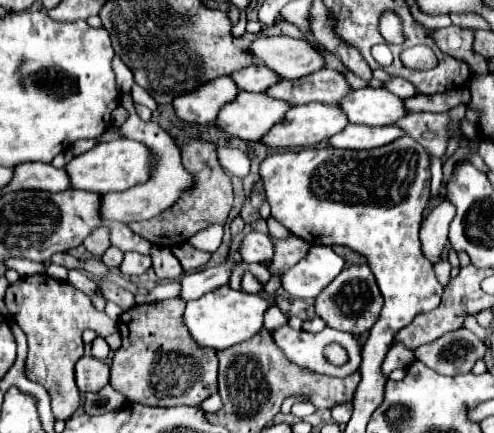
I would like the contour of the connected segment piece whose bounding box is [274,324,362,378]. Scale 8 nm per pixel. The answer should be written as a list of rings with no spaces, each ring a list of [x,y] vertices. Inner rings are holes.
[[[286,324],[286,326],[282,326],[282,328],[278,328],[278,330],[274,332],[274,342],[278,344],[278,348],[286,354],[286,358],[288,358],[290,362],[294,362],[294,364],[298,364],[298,366],[302,366],[302,368],[310,368],[312,372],[326,374],[326,376],[336,376],[336,378],[350,376],[352,372],[358,370],[360,360],[362,360],[362,358],[360,358],[362,346],[360,346],[358,336],[348,334],[348,332],[334,330],[334,328],[330,328],[330,326],[326,326],[326,328],[324,328],[322,332],[318,332],[318,334],[310,334],[310,332],[304,332],[304,330],[292,330],[292,328]],[[330,342],[338,342],[340,346],[346,348],[350,360],[348,360],[344,366],[334,366],[334,364],[330,364],[330,362],[324,358],[324,346],[330,344]]]

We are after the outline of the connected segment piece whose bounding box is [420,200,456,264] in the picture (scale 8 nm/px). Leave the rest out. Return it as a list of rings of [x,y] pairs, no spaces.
[[[444,200],[420,226],[420,248],[430,264],[436,264],[442,258],[444,246],[448,242],[448,226],[454,218],[454,212],[456,210],[452,208],[452,204]]]

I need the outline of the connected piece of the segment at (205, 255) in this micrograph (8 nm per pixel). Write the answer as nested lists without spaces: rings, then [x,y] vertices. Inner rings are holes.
[[[188,242],[186,244],[178,244],[178,246],[172,246],[172,254],[180,260],[184,272],[192,272],[196,268],[202,268],[208,264],[210,260],[210,252],[202,252],[202,250],[196,250],[194,246],[190,246]]]

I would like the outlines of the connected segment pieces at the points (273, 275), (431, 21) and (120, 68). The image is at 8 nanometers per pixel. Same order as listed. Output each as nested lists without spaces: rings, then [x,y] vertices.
[[[290,234],[286,240],[274,240],[272,238],[272,242],[276,244],[276,252],[274,252],[274,260],[270,264],[270,270],[268,270],[270,280],[266,282],[264,290],[271,297],[275,297],[276,290],[282,286],[278,280],[280,272],[286,272],[286,268],[290,268],[298,260],[302,260],[302,254],[308,250],[308,244],[294,234]]]
[[[417,4],[413,5],[411,13],[418,22],[422,22],[422,24],[428,26],[428,28],[444,28],[444,26],[450,26],[450,24],[452,24],[449,15],[431,16],[422,14]]]
[[[114,56],[114,60],[112,60],[112,70],[114,70],[114,74],[116,74],[116,84],[118,84],[118,88],[120,88],[122,92],[128,92],[130,86],[134,84],[134,78],[132,78],[132,72],[124,66],[124,62],[118,60],[118,56]]]

